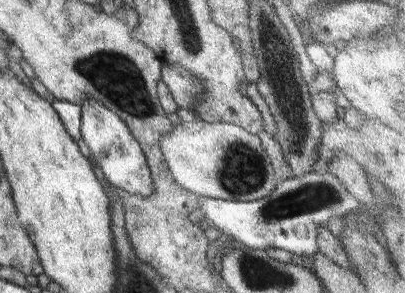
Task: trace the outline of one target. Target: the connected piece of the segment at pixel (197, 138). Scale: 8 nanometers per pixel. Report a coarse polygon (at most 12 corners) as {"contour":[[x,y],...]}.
{"contour":[[195,119],[159,139],[174,184],[253,201],[277,185],[256,135]]}

